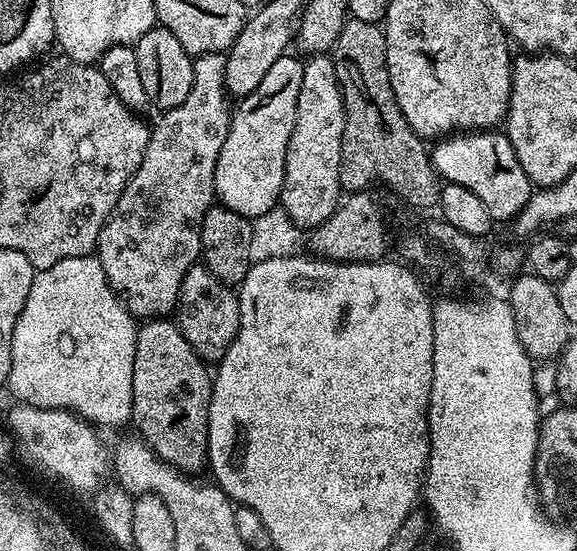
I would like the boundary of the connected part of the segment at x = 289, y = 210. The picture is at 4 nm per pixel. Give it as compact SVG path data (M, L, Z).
M320 52L309 58L312 59L304 62L302 88L298 88L298 112L294 116L294 132L290 132L290 144L286 148L284 183L279 200L279 205L288 214L288 218L300 228L320 226L342 201L342 92L331 57Z

